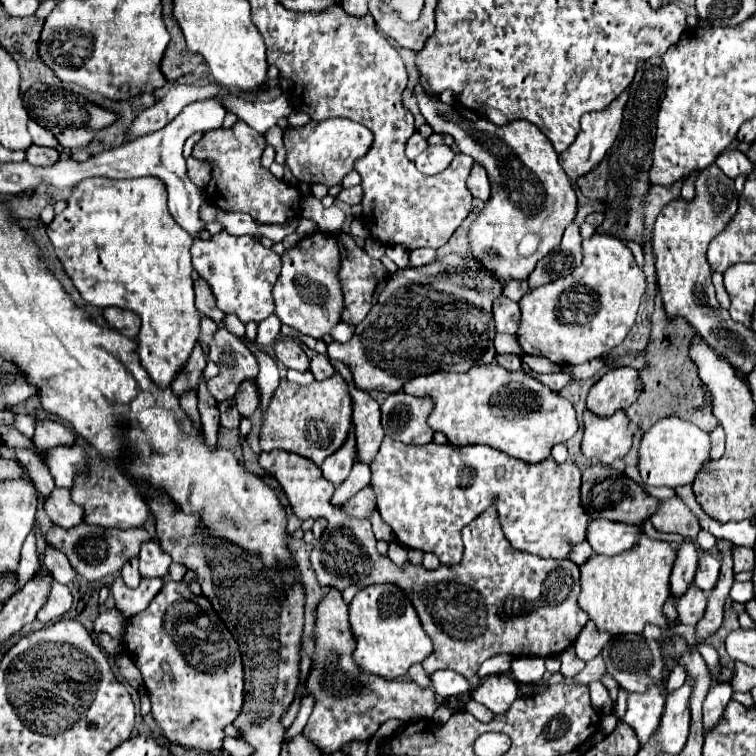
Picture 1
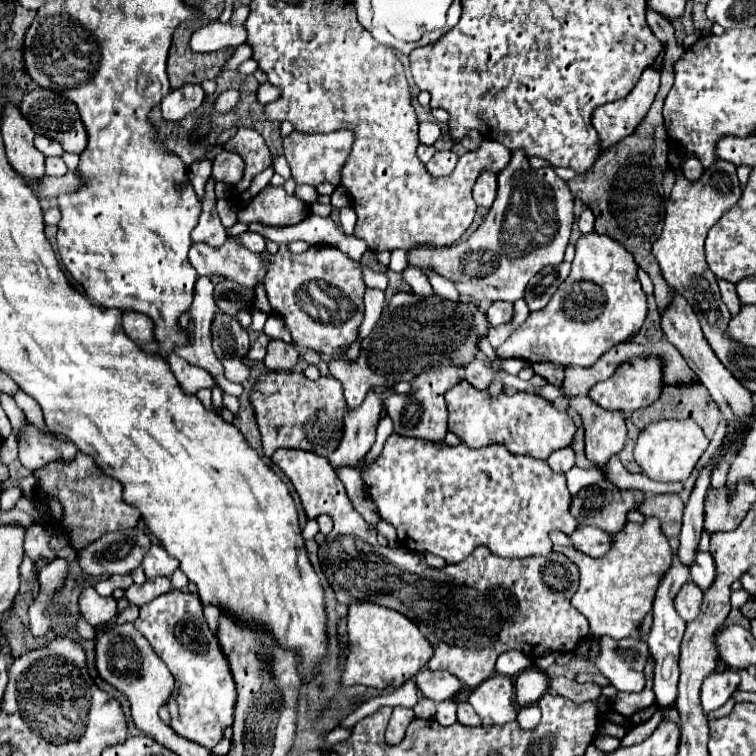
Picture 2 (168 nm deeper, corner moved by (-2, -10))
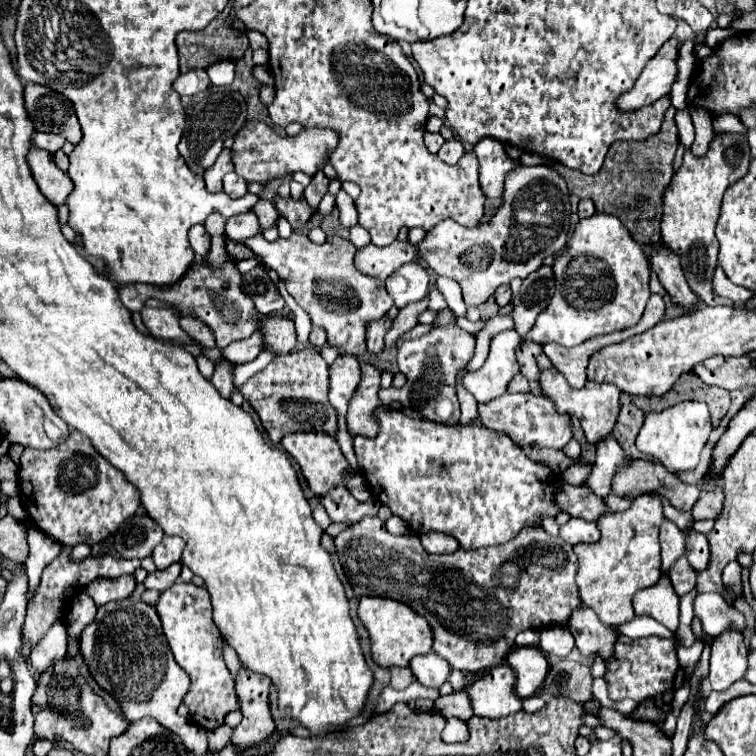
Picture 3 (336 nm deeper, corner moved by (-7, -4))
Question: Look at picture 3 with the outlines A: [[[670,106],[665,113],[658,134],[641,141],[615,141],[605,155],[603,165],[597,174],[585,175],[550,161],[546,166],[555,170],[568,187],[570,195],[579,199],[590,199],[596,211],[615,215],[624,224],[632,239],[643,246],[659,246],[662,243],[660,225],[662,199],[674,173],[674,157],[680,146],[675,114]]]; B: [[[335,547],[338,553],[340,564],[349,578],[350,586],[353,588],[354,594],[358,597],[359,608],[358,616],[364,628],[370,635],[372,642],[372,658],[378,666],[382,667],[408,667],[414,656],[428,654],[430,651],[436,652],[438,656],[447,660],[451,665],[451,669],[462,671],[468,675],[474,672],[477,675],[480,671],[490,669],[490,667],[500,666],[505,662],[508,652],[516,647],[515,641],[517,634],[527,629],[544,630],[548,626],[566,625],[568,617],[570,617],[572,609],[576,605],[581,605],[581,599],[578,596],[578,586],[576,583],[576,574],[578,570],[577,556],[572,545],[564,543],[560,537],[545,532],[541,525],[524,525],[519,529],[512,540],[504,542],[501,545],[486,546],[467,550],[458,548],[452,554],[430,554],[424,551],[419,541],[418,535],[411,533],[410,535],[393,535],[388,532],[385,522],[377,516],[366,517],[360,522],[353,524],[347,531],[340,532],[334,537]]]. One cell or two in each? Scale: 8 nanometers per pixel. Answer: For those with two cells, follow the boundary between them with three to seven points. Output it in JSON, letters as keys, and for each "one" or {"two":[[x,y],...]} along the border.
{"A":"one","B":{"two":[[358,599],[363,595],[379,595],[410,605],[429,625],[433,640],[432,650]]}}

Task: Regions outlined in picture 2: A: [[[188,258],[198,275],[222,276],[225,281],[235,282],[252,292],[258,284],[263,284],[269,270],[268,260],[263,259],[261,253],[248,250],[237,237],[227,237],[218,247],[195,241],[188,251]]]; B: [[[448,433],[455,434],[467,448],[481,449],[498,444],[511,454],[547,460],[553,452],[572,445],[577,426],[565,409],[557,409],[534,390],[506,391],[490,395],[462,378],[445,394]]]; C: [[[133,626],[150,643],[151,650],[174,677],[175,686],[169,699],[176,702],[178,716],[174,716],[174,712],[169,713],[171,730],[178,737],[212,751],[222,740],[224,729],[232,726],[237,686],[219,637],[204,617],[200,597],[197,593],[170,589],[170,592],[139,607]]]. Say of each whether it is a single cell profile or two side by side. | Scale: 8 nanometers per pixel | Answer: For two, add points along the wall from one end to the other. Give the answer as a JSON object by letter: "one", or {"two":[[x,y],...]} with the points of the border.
{"A":"one","B":"one","C":"one"}

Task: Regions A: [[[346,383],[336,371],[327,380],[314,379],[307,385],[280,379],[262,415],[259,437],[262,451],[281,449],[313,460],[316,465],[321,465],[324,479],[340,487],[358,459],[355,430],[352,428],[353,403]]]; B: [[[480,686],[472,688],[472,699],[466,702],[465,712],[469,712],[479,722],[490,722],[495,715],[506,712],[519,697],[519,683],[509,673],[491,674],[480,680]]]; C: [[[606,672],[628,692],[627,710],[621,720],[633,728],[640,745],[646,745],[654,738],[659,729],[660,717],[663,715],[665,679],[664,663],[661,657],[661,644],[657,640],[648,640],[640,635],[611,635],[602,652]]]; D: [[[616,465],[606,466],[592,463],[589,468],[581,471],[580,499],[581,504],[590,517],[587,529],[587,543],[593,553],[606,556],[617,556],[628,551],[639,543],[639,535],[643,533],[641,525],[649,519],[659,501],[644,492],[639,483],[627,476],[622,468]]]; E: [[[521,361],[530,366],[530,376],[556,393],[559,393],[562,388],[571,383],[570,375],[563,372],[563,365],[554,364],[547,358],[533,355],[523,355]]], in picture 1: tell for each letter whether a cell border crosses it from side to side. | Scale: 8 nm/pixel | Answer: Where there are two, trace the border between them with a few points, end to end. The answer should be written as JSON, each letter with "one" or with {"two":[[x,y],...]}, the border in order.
{"A":{"two":[[352,428],[343,442],[320,464]]},"B":{"two":[[472,699],[486,706],[494,715]]},"C":{"two":[[663,684],[652,683],[643,692],[630,691],[628,693]]},"D":{"two":[[590,518],[605,518],[616,522],[640,525]]},"E":{"two":[[530,370],[543,373],[562,371]]}}

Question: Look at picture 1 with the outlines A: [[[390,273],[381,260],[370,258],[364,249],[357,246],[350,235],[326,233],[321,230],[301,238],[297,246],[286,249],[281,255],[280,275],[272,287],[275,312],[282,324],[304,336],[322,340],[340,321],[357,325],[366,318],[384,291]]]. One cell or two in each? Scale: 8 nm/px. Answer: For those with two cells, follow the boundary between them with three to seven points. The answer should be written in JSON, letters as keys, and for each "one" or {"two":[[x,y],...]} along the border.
{"A":{"two":[[337,236],[340,254],[338,277],[344,300],[340,311],[341,320]]}}

